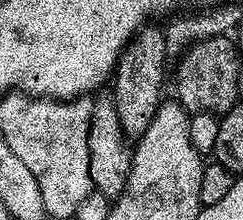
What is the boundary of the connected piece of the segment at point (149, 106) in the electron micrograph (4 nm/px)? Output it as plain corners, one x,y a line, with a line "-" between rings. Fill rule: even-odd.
151,23
144,24
137,30
130,41
127,42
126,49
119,56
119,63
113,70
113,81
115,77
115,98
113,104
115,115
119,118
119,127
128,138
138,139
149,127
154,113
158,111
161,98
163,96
163,60
168,60
169,54
165,51
165,33
162,28
154,29

